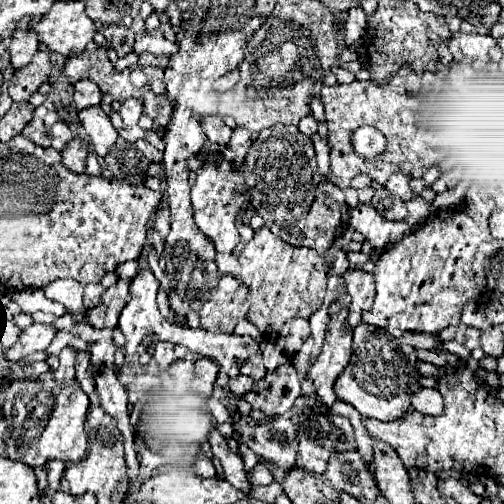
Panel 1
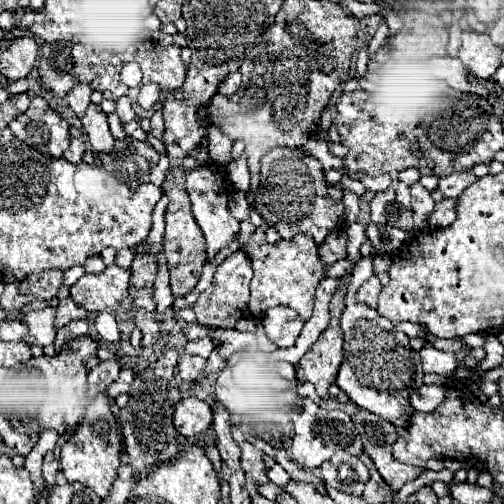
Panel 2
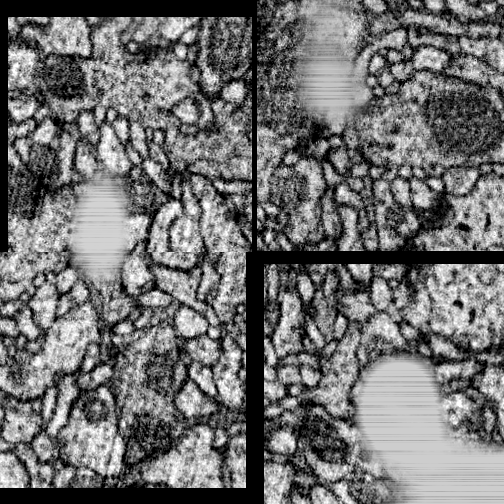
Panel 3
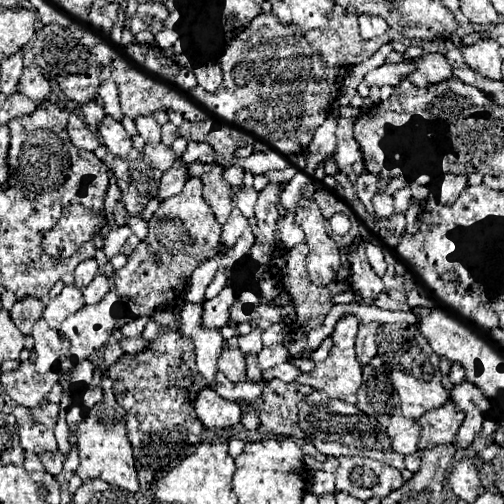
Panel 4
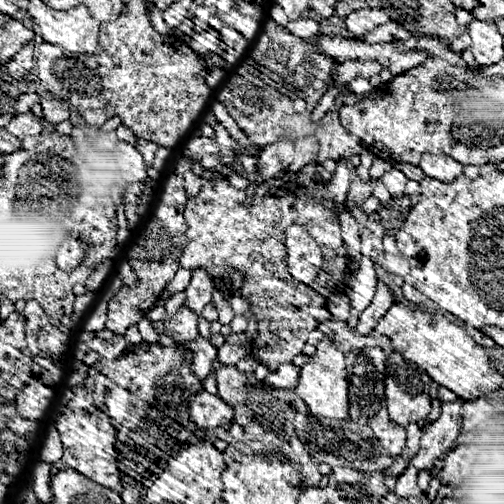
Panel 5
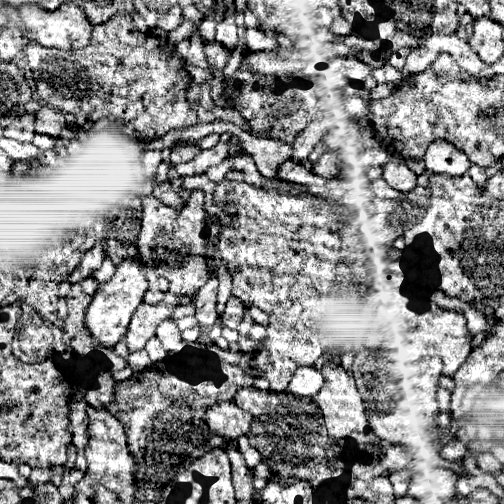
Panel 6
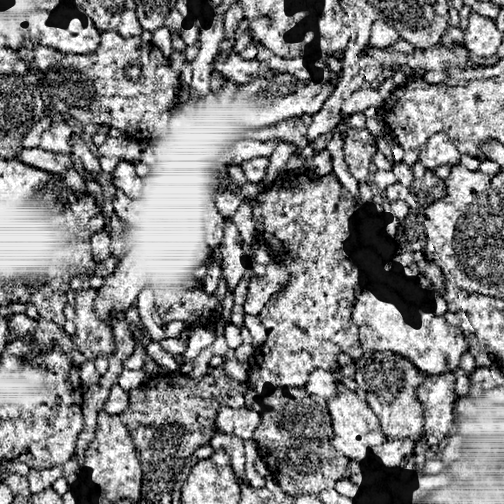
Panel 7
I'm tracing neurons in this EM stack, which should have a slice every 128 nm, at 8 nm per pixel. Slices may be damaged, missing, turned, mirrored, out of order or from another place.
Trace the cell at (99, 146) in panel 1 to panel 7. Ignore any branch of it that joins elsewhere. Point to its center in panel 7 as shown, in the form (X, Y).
(125, 177)

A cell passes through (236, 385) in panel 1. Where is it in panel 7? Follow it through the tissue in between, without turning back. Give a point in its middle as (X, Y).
(323, 382)

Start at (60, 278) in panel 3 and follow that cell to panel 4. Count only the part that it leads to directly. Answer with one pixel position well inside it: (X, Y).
(85, 273)

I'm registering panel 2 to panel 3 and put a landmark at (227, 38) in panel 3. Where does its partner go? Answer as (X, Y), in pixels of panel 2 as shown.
(219, 22)

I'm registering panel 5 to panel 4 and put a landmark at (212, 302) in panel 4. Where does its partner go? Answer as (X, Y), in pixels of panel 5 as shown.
(186, 306)

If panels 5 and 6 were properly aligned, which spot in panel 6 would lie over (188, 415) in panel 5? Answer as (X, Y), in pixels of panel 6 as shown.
(199, 425)

